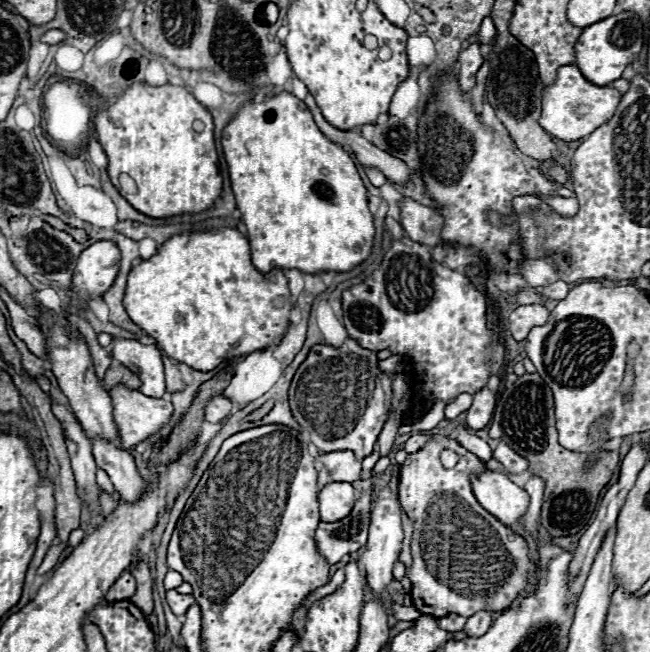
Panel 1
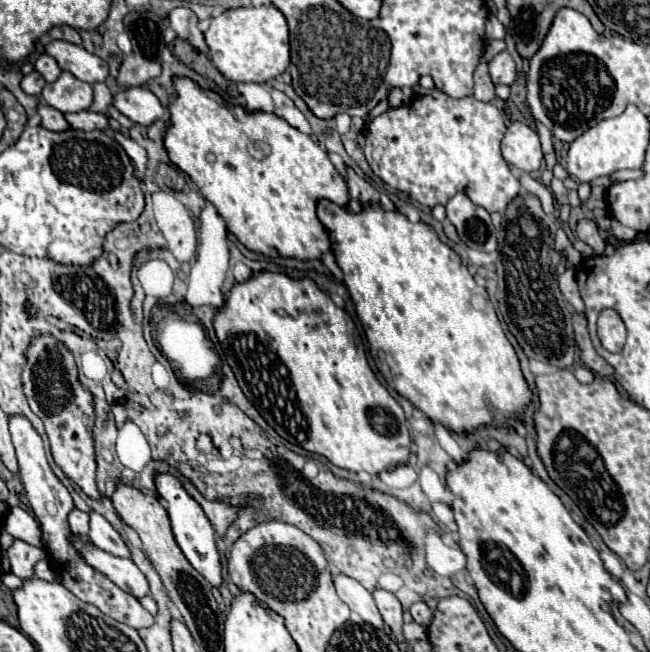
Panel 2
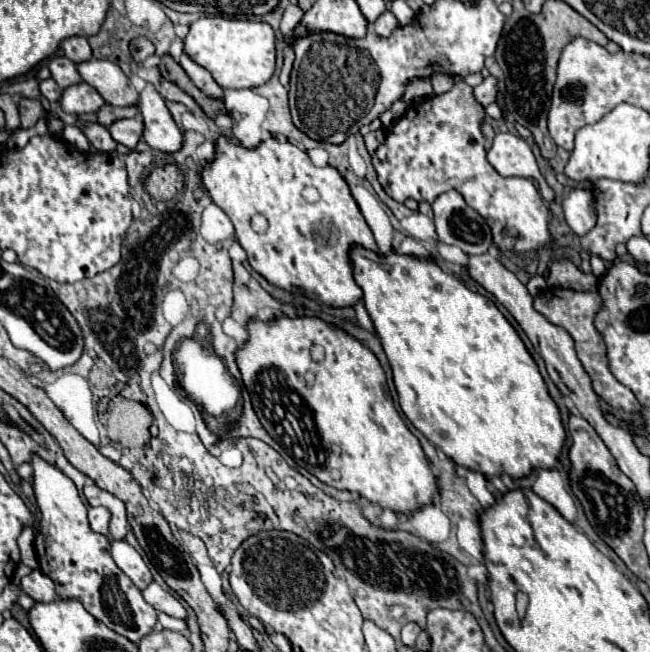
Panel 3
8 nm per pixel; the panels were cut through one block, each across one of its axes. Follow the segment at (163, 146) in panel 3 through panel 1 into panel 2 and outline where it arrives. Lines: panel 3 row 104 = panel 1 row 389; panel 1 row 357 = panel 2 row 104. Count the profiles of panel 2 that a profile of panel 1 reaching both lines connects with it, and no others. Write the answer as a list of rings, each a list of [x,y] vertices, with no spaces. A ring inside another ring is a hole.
[[[130,86],[130,88],[120,88],[114,96],[114,108],[128,116],[136,124],[152,124],[156,118],[160,118],[166,108],[160,104],[160,100],[146,88],[140,86]]]

